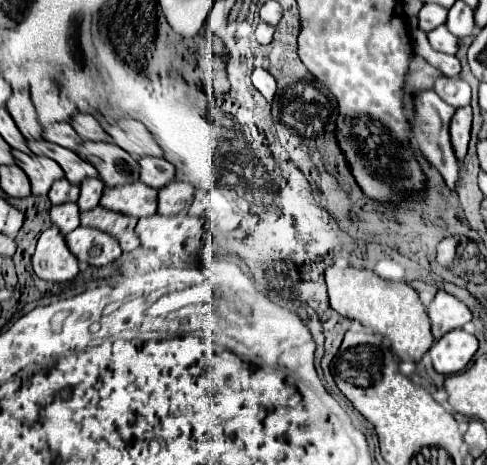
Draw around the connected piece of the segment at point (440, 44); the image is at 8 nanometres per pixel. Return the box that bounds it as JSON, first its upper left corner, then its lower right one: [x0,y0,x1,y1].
[427,25,457,55]

